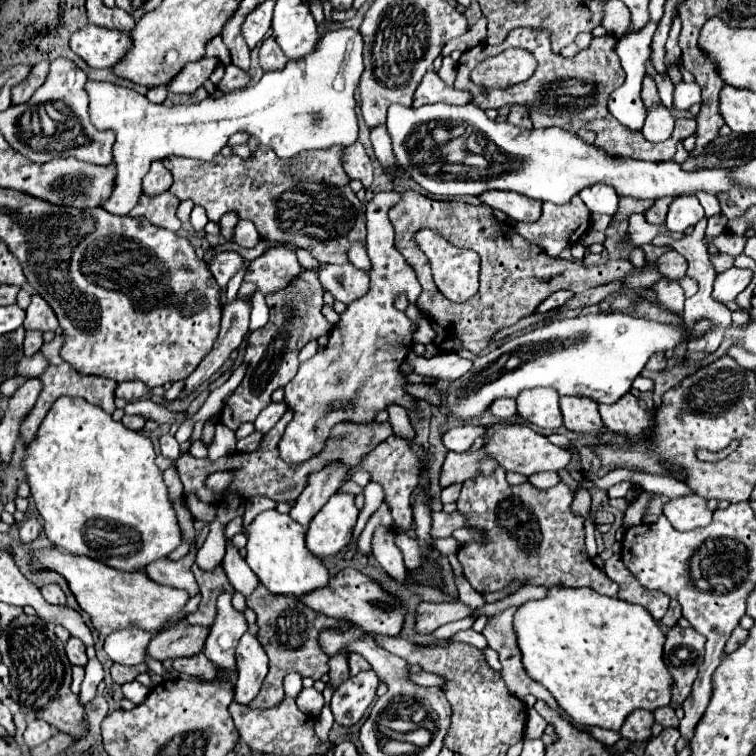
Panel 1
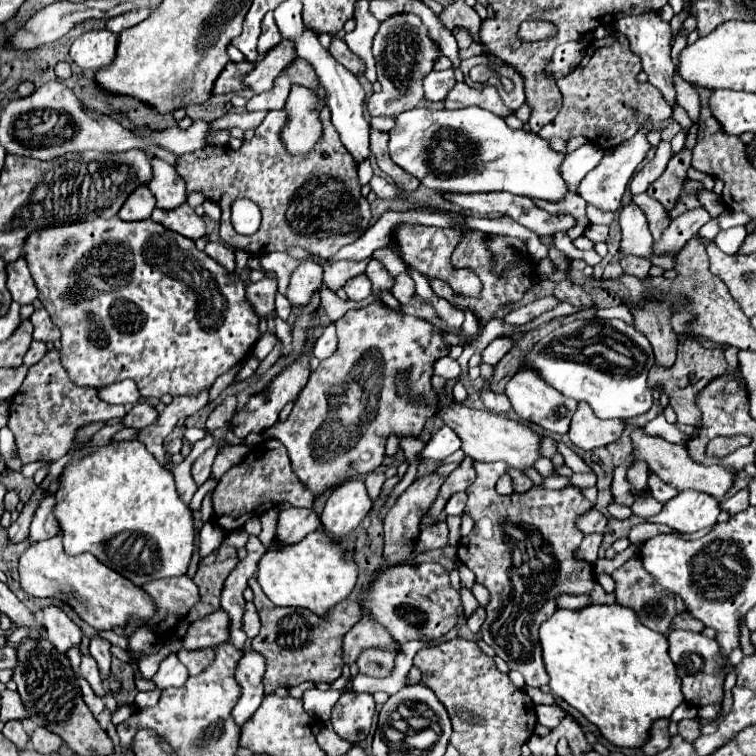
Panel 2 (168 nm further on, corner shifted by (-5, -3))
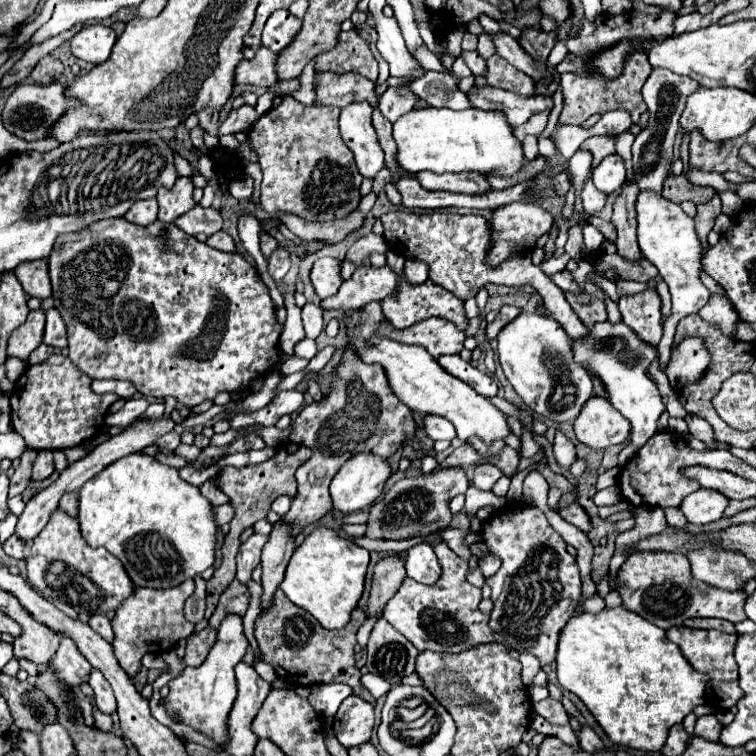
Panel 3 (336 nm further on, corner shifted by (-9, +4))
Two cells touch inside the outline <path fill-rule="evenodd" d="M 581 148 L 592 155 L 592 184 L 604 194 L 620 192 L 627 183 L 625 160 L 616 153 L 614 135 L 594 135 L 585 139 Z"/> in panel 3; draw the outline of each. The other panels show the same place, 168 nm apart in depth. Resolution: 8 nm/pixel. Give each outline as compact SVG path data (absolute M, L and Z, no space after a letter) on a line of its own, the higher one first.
M614 135L590 136L582 142L581 148L591 152L592 169L595 169L595 165L599 165L600 160L616 154L615 137Z
M617 153L611 154L600 160L599 165L595 165L589 179L595 188L604 194L618 193L627 183L625 168L625 160Z

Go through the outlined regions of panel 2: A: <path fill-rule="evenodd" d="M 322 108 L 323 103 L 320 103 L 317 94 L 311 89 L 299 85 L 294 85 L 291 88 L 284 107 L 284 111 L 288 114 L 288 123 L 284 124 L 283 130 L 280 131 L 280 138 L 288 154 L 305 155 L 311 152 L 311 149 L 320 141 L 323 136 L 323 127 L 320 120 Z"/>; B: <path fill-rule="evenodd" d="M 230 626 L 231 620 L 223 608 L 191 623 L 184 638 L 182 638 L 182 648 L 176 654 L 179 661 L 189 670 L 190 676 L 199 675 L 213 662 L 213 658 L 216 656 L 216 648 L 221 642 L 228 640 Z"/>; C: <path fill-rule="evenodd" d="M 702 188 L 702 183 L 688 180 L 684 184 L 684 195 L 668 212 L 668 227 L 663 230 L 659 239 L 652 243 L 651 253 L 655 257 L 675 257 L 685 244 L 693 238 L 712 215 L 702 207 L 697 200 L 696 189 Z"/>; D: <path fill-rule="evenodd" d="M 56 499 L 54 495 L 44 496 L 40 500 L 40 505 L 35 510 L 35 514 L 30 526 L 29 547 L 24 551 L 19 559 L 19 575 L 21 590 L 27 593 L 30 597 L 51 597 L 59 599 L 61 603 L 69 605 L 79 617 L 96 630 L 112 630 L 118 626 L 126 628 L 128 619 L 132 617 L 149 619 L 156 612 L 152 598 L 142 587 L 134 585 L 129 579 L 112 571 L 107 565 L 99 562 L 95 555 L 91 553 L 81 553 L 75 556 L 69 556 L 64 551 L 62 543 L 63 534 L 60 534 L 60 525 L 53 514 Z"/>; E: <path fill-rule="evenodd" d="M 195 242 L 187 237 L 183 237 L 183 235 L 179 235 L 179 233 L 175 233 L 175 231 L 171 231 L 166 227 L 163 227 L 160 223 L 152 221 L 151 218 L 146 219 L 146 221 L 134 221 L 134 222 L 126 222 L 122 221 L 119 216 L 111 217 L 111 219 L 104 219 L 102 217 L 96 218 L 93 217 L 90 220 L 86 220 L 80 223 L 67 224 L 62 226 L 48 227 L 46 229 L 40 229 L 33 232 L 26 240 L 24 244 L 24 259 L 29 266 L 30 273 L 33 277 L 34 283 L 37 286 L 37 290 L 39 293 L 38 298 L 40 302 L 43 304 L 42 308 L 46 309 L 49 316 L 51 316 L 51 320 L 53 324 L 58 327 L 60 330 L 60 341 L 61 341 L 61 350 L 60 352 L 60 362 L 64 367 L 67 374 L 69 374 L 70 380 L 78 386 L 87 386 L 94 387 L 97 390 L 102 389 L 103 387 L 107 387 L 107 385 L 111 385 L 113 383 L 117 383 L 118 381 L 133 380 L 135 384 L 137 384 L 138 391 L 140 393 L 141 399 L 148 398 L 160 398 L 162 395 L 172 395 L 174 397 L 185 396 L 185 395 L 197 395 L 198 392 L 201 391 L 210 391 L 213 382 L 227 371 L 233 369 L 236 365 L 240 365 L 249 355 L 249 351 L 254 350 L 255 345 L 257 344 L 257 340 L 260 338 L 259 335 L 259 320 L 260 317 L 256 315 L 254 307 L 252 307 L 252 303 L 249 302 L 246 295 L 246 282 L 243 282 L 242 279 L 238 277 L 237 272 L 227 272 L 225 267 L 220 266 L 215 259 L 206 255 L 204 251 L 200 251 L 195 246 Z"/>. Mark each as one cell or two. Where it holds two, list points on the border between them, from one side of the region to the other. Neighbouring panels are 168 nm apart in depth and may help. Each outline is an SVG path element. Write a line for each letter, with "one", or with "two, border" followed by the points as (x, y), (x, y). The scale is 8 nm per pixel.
A: one
B: two, border (182, 648), (197, 649), (209, 646), (215, 650)
C: two, border (699, 206), (682, 212), (669, 220)
D: two, border (59, 534), (54, 533), (49, 538), (31, 541)
E: one

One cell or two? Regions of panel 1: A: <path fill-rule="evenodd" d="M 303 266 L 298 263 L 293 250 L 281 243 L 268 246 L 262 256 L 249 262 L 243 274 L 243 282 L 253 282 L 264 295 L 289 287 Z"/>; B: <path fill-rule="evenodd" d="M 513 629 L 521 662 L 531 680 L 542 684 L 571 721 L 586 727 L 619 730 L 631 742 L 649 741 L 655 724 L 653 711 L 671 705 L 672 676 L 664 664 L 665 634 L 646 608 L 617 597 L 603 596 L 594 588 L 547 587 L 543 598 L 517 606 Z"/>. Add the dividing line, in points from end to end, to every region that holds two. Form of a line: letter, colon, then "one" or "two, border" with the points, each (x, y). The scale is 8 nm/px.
A: one
B: two, border (652, 711), (642, 708), (634, 709), (623, 720), (619, 729)

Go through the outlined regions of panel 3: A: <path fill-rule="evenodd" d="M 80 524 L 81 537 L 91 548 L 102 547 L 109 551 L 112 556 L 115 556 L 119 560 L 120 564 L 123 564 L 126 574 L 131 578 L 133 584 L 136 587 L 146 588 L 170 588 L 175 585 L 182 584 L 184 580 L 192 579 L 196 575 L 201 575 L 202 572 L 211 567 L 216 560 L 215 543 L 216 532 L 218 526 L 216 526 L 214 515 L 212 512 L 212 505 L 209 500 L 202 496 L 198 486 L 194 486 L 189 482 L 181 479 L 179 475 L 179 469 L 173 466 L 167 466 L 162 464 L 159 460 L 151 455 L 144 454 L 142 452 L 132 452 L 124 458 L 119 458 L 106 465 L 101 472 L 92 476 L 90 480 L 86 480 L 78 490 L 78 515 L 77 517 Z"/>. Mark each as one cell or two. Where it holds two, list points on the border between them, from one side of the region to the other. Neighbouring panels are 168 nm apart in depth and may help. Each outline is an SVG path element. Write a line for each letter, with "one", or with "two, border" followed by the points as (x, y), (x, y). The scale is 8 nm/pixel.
A: one

